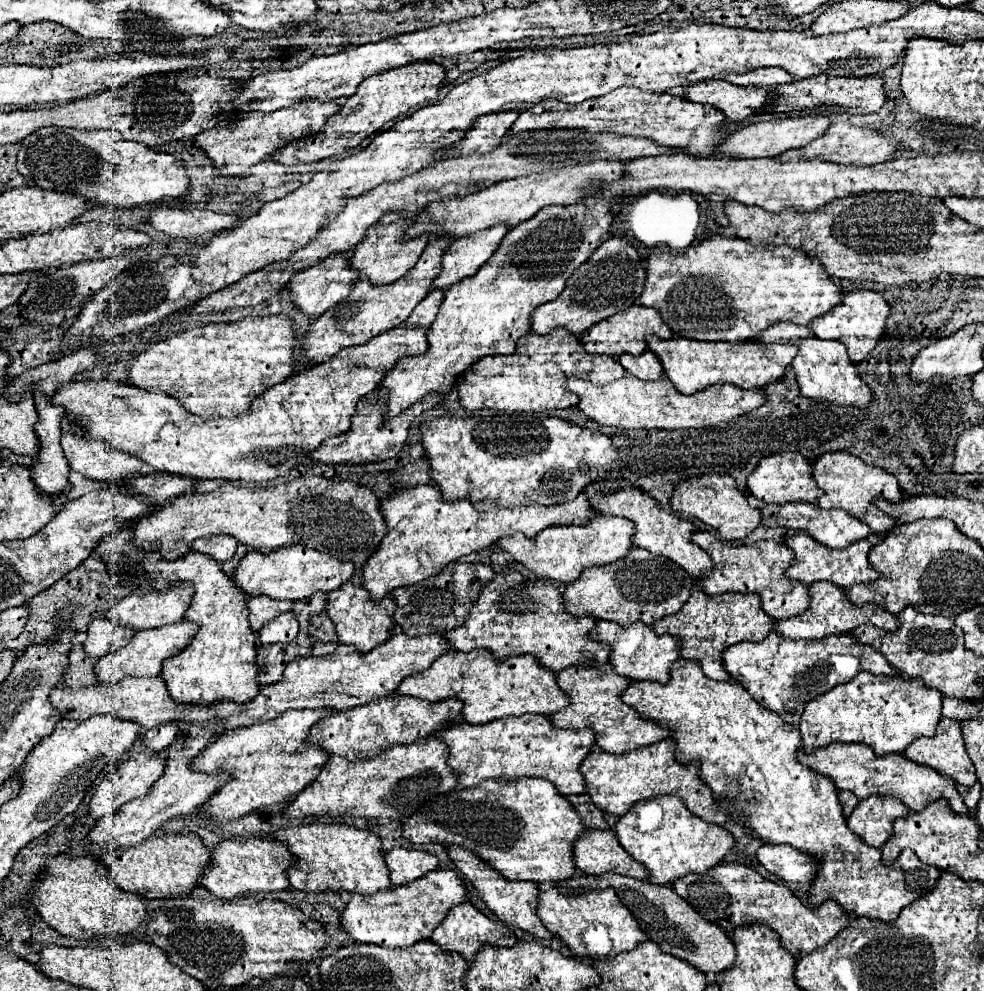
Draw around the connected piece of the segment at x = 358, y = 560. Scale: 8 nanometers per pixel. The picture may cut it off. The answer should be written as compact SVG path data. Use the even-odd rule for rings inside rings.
M316 476L286 482L286 488L276 486L252 490L228 482L208 494L184 494L178 496L174 504L162 506L152 514L134 520L132 530L134 546L142 550L158 548L166 558L186 554L196 538L208 538L214 534L234 536L240 544L262 554L284 546L304 544L318 552L332 554L338 560L352 562L354 580L360 580L368 556L376 552L376 546L380 546L380 540L388 532L378 498L372 490L350 480L334 482L330 478Z

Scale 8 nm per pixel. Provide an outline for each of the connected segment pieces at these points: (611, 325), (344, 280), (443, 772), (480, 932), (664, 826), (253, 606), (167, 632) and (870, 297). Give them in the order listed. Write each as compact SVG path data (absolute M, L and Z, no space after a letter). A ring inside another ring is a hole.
M630 306L606 320L602 320L600 324L594 324L592 328L588 328L580 340L586 348L588 354L610 354L610 356L620 356L620 354L642 354L646 350L646 336L654 334L658 338L672 338L672 330L662 322L660 314L652 308L644 308L644 306Z
M332 254L328 256L326 260L322 260L320 264L304 270L304 272L298 272L294 278L292 278L292 284L290 284L290 292L292 292L292 300L294 304L304 312L304 314L310 314L310 316L322 316L328 308L332 308L334 304L338 304L340 300L344 300L352 286L356 284L358 280L358 274L356 270L350 268L350 260L346 260L344 254Z
M426 736L412 744L392 746L384 750L376 758L368 760L344 760L340 756L330 756L324 768L320 770L318 778L308 784L294 802L288 804L286 816L288 818L304 818L304 816L352 816L352 818L390 818L390 820L406 820L412 816L426 800L444 794L456 788L456 774L446 764L446 744L438 736Z
M464 902L456 910L450 910L450 914L442 920L442 924L432 934L432 942L438 944L446 952L458 952L458 954L462 954L468 962L472 962L474 956L478 954L478 950L482 946L510 948L518 940L516 940L516 936L514 936L514 932L512 932L510 926L504 926L504 924L498 924L498 922L490 920L488 916L484 916L482 912L478 912L470 902Z
M656 796L650 800L642 800L632 806L616 824L616 836L622 848L640 864L648 868L648 874L654 884L674 882L690 872L704 874L712 866L720 864L722 858L734 846L734 836L726 828L718 824L710 824L698 816L694 816L678 796ZM646 806L646 830L640 832L640 812Z
M256 596L256 598L248 598L248 608L250 608L252 630L258 632L270 620L278 618L284 612L290 612L294 608L294 602L292 600L274 600L268 596Z
M180 620L176 624L168 624L162 628L154 628L154 630L138 630L134 634L134 638L124 648L104 656L98 662L96 678L98 678L98 682L104 682L104 684L118 684L126 676L140 676L140 678L160 676L162 660L178 654L180 648L184 648L192 640L192 636L196 636L196 632L198 632L198 624L192 624L186 620Z
M852 290L844 294L844 302L834 308L834 312L828 312L824 316L818 316L812 320L810 328L816 336L824 340L840 340L848 348L848 356L854 364L862 362L878 344L886 330L886 318L890 314L890 304L882 298L878 292L870 290Z

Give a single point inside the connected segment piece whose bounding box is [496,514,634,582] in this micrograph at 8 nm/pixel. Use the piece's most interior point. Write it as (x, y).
(560, 553)

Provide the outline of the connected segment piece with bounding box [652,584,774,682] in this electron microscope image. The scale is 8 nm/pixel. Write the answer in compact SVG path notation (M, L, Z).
M698 584L692 586L688 604L682 606L672 616L660 618L656 624L652 624L656 634L670 634L680 640L680 656L688 660L700 662L706 676L712 680L732 680L730 674L722 666L722 652L724 648L736 644L736 642L756 642L764 640L774 626L774 620L768 618L768 614L760 608L760 598L756 594L720 594L720 596L708 596L700 590Z

